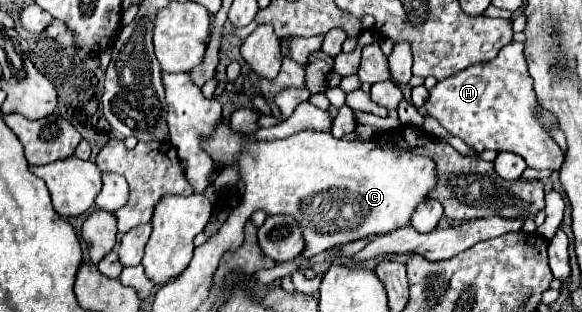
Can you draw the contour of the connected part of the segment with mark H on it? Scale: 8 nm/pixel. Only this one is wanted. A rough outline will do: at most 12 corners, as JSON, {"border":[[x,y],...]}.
{"border":[[523,43],[439,81],[425,109],[475,151],[559,171]]}

